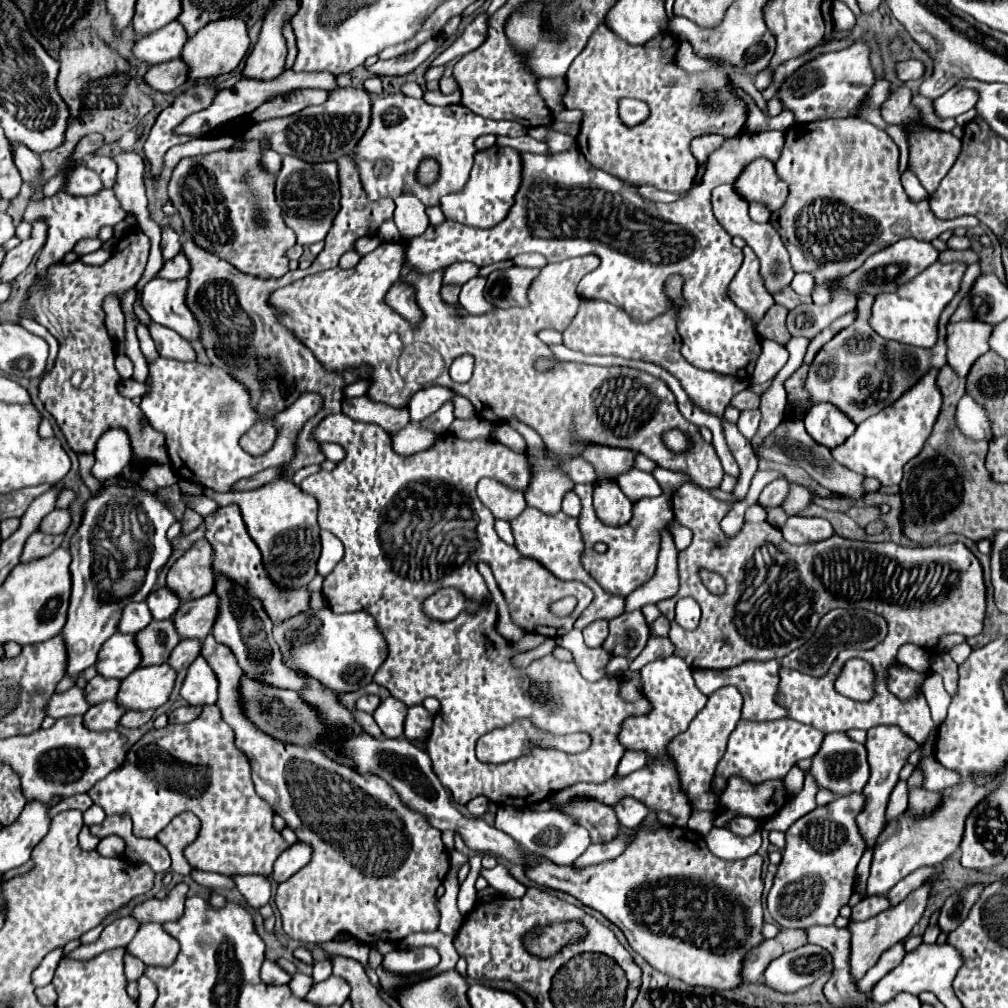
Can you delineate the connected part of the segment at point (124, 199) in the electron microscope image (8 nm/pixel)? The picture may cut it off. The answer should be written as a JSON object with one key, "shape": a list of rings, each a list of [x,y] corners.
{"shape":[[[120,153],[120,155],[116,155],[114,159],[116,159],[116,163],[118,163],[118,177],[116,177],[114,193],[116,193],[116,197],[120,199],[122,209],[128,211],[128,213],[134,213],[138,225],[140,225],[144,231],[148,231],[148,237],[150,237],[151,241],[151,248],[145,271],[136,285],[137,297],[134,303],[134,313],[136,313],[136,317],[140,319],[140,323],[148,325],[148,323],[150,323],[150,317],[146,315],[146,311],[142,311],[144,307],[142,307],[141,294],[146,283],[158,274],[165,262],[160,248],[162,229],[158,227],[152,219],[150,219],[150,213],[148,213],[148,209],[146,209],[146,191],[144,191],[144,159],[142,159],[142,155],[138,155],[138,153]]]}

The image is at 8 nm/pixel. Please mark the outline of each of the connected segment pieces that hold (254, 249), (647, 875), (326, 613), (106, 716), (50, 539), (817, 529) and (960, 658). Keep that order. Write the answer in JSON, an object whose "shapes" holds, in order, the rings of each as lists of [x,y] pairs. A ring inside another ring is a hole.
{"shapes":[[[[248,141],[244,151],[226,149],[208,155],[186,157],[176,165],[168,193],[196,245],[232,263],[242,273],[250,273],[260,279],[276,279],[290,271],[286,251],[296,243],[296,235],[286,227],[276,203],[276,177],[264,171],[260,159],[262,147],[256,141]],[[254,197],[260,199],[256,207],[266,213],[264,227],[254,223]]],[[[658,827],[658,829],[640,829],[640,837],[636,837],[620,857],[612,859],[612,861],[604,861],[604,863],[598,863],[598,865],[588,865],[584,869],[574,869],[572,865],[564,867],[564,865],[556,865],[552,861],[546,861],[544,857],[538,857],[536,863],[524,867],[524,873],[528,879],[532,879],[534,883],[538,885],[544,885],[544,887],[550,887],[550,889],[558,889],[558,891],[564,891],[572,897],[576,897],[578,901],[582,901],[584,905],[600,911],[606,919],[610,919],[628,939],[630,947],[640,953],[654,969],[660,969],[662,973],[668,973],[670,977],[676,977],[676,979],[682,979],[684,983],[688,985],[696,985],[696,987],[710,987],[710,989],[718,989],[718,991],[730,991],[730,989],[736,989],[738,985],[742,985],[742,961],[746,957],[746,953],[750,949],[754,949],[756,945],[760,945],[764,941],[762,937],[762,927],[764,927],[764,919],[762,919],[762,903],[760,903],[760,897],[762,897],[762,889],[764,889],[764,881],[762,881],[762,857],[760,855],[750,855],[748,859],[740,859],[740,861],[724,861],[724,859],[718,859],[708,847],[706,847],[706,841],[700,833],[688,829],[688,827]]],[[[310,609],[300,617],[292,617],[292,621],[284,621],[284,625],[276,625],[274,637],[284,661],[294,671],[296,665],[300,665],[304,673],[324,681],[324,685],[336,689],[338,693],[352,693],[370,685],[374,673],[388,657],[388,645],[378,623],[364,611],[336,615],[330,609]]],[[[102,701],[88,709],[84,721],[88,721],[90,729],[116,729],[122,715],[124,709],[116,701]]],[[[40,531],[34,533],[32,537],[28,537],[20,561],[28,563],[32,559],[40,559],[44,555],[50,555],[52,551],[56,551],[60,547],[62,539],[64,539],[64,535],[48,535],[48,533],[40,533]]],[[[790,517],[782,527],[784,539],[790,543],[816,543],[834,535],[832,525],[818,517]]],[[[962,643],[962,645],[956,645],[956,647],[950,649],[950,657],[952,657],[958,665],[962,665],[962,663],[968,659],[970,653],[972,653],[972,649],[970,649],[968,643]]]]}

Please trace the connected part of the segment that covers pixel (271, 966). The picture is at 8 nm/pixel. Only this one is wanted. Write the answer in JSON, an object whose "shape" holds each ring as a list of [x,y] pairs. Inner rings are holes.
{"shape":[[[264,961],[262,965],[262,971],[260,975],[264,977],[264,983],[270,983],[270,985],[288,985],[292,975],[288,975],[278,963],[274,961]]]}

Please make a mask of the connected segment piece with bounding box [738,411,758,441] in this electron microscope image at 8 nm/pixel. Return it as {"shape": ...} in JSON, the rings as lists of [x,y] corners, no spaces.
{"shape":[[[744,411],[740,413],[740,419],[738,419],[738,431],[750,441],[754,437],[758,429],[758,419],[744,419]]]}

